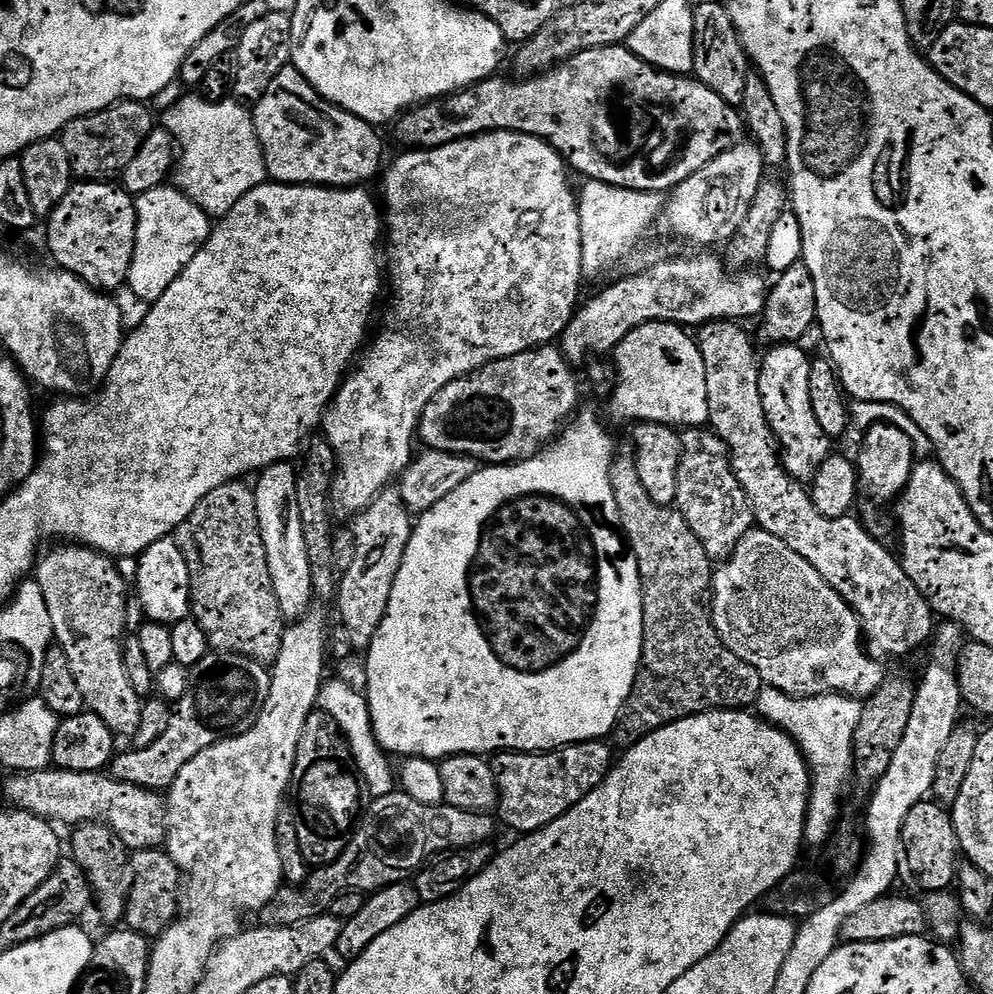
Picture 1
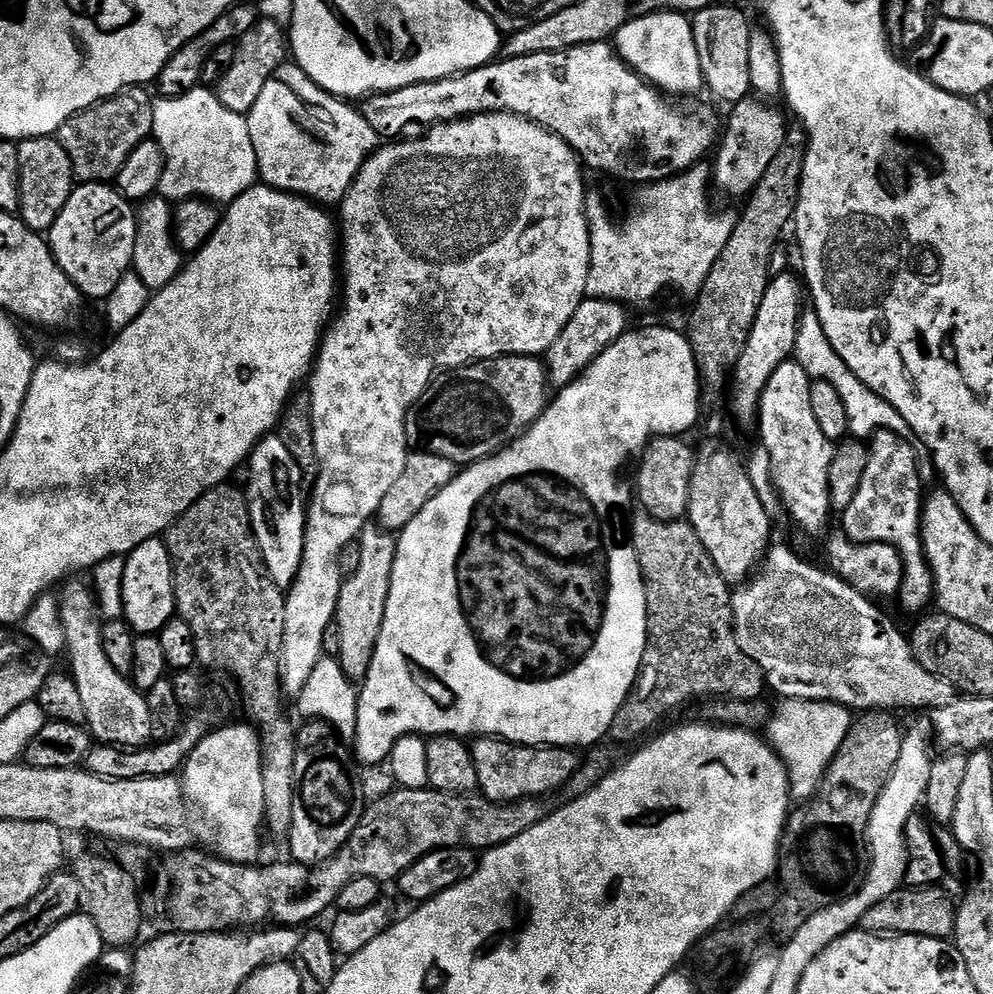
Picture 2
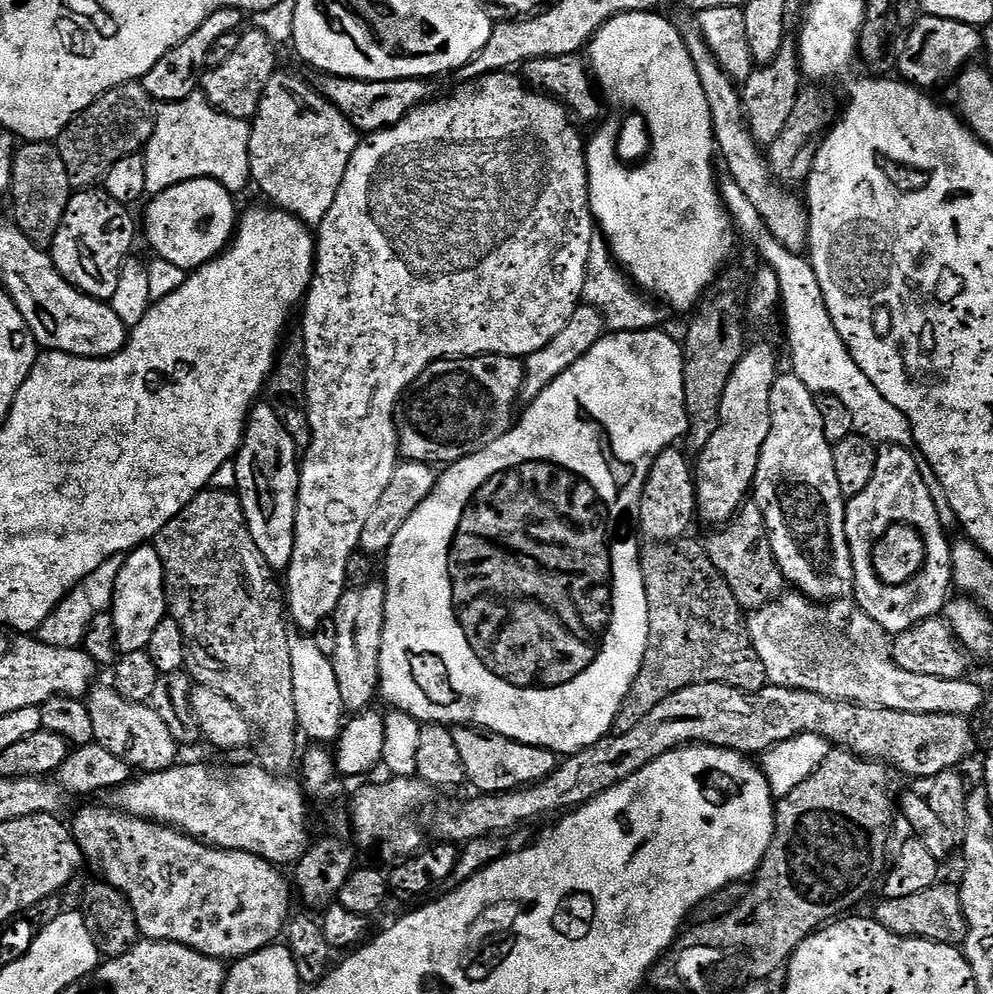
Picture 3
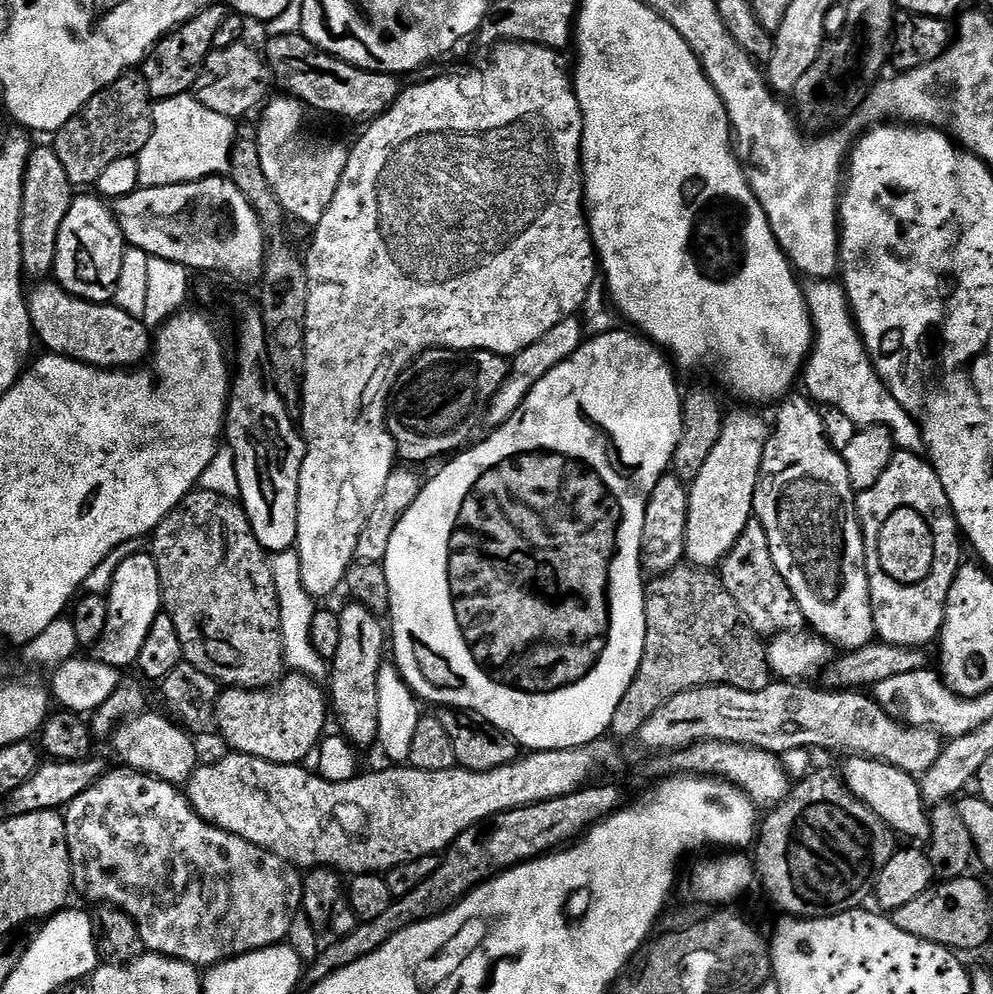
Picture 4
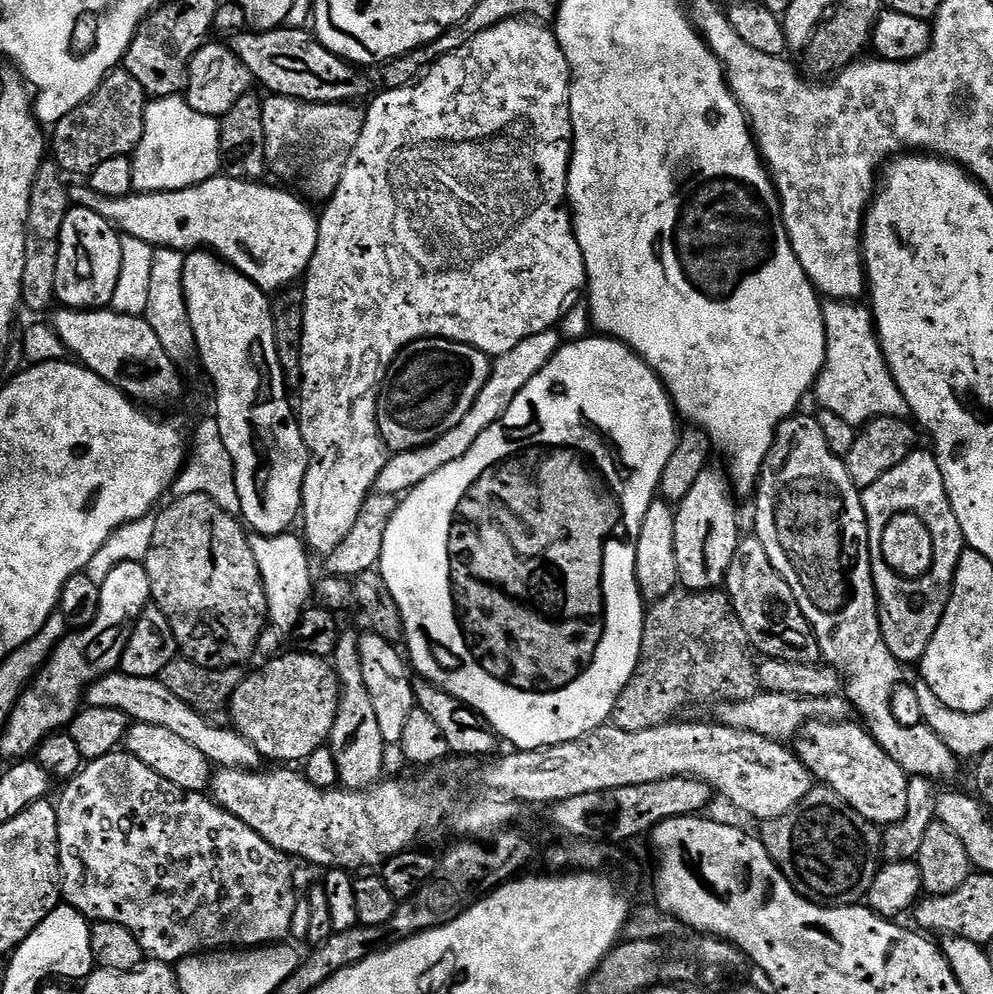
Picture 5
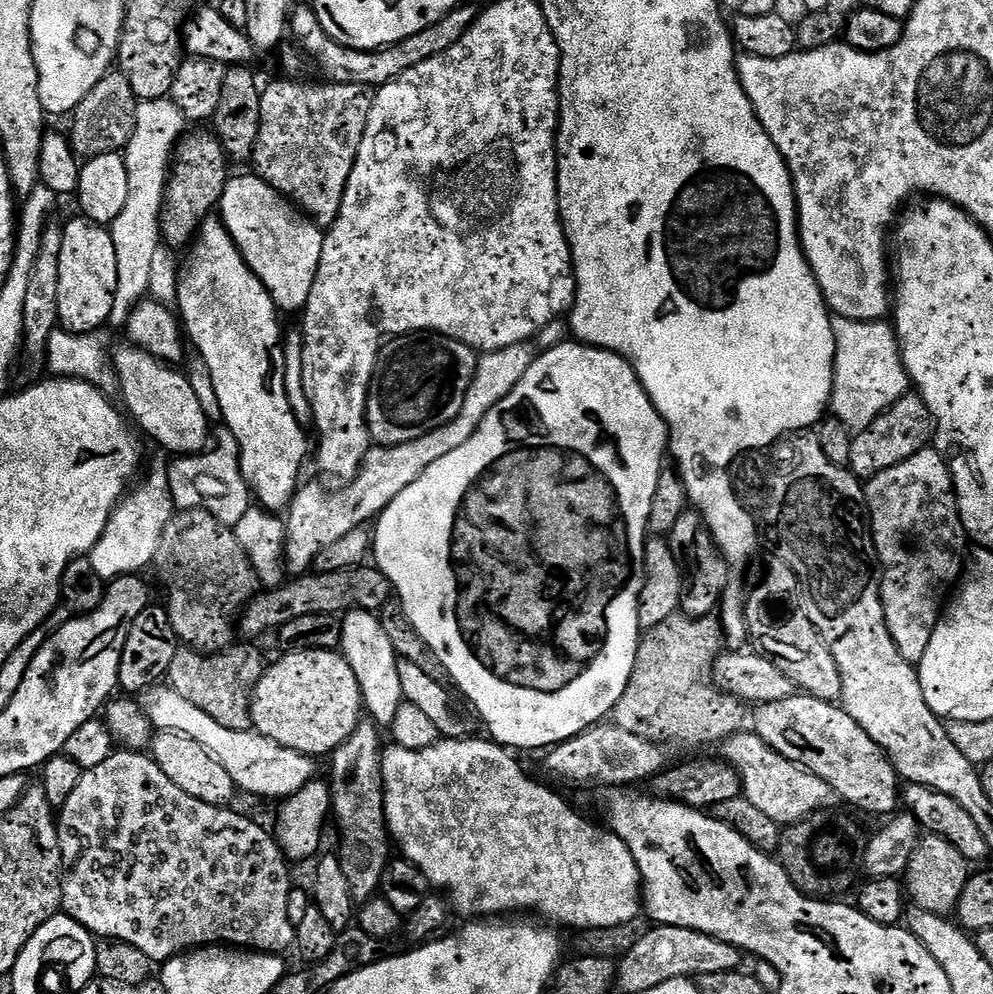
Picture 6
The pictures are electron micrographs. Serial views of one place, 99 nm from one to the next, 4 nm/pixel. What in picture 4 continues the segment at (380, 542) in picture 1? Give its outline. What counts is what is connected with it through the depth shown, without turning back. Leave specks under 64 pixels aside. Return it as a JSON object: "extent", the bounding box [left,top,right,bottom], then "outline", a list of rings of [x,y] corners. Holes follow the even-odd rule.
{"extent":[330,602,386,749],"outline":[[[350,602],[339,609],[342,635],[338,654],[330,662],[330,704],[334,716],[340,719],[339,731],[345,740],[357,749],[376,744],[378,734],[378,674],[386,662],[386,628],[381,617],[366,606]]]}

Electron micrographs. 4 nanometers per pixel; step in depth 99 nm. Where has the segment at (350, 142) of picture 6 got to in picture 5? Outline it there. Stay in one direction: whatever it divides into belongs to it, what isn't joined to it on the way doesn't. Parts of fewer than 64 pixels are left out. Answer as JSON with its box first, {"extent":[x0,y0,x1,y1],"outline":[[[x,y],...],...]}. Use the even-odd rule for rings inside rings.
{"extent":[262,94,365,201],"outline":[[[275,94],[267,98],[269,100],[265,99],[262,103],[262,130],[266,130],[266,158],[271,175],[274,174],[278,179],[285,180],[285,185],[291,186],[301,197],[309,201],[331,200],[338,190],[338,182],[342,182],[342,170],[346,170],[346,162],[350,162],[354,154],[354,146],[358,146],[358,138],[362,138],[365,109],[356,102],[305,104],[303,100]]]}

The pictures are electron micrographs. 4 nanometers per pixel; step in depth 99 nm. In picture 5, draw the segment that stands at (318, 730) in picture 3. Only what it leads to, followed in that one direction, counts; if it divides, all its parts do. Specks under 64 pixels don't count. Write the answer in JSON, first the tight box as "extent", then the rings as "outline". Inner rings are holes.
{"extent":[249,530,314,633],"outline":[[[289,530],[277,536],[249,535],[250,550],[254,550],[254,558],[258,561],[258,574],[262,574],[262,586],[266,590],[268,618],[271,627],[280,632],[291,633],[300,615],[309,607],[314,596],[314,579],[312,580],[312,564],[308,561],[310,549],[295,531]]]}

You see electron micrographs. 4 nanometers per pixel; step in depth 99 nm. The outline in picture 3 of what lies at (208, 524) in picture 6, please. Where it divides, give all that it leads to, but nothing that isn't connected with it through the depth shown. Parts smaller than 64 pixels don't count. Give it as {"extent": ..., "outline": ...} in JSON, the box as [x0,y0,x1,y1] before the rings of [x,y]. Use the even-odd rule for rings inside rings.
{"extent":[154,490,298,774],"outline":[[[205,490],[198,493],[180,513],[174,518],[170,518],[170,522],[166,522],[166,526],[162,526],[162,530],[155,538],[154,546],[158,550],[158,558],[162,558],[162,566],[164,567],[164,593],[168,599],[167,615],[174,622],[178,622],[178,626],[182,626],[182,638],[188,647],[188,659],[186,661],[188,675],[199,687],[218,690],[218,694],[222,694],[222,698],[230,698],[230,702],[234,702],[236,709],[247,718],[258,740],[261,740],[260,757],[258,757],[260,767],[267,772],[277,774],[291,773],[288,771],[291,770],[292,763],[294,763],[294,768],[298,760],[298,752],[296,756],[298,725],[296,723],[296,707],[294,706],[292,640],[290,635],[288,636],[290,624],[286,619],[286,596],[281,585],[280,588],[276,585],[276,580],[272,577],[275,576],[273,569],[269,568],[266,558],[262,558],[262,550],[258,550],[258,546],[250,534],[248,523],[244,517],[244,508],[240,505],[239,495],[235,491],[222,492],[215,490]]]}

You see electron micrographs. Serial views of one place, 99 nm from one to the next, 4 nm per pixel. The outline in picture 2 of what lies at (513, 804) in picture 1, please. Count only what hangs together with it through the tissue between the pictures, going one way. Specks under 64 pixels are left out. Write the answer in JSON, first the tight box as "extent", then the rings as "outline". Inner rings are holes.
{"extent":[470,736,582,804],"outline":[[[494,736],[473,739],[470,747],[474,770],[478,770],[479,795],[495,804],[517,804],[519,800],[551,797],[551,792],[567,789],[582,763],[581,753],[570,748],[513,744]]]}

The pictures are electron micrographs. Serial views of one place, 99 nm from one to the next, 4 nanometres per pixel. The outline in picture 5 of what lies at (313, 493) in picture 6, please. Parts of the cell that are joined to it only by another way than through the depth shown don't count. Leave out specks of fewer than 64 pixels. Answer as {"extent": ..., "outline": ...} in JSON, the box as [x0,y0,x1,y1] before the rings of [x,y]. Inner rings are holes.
{"extent":[375,328,562,498],"outline":[[[547,328],[542,334],[530,334],[530,338],[522,338],[522,342],[518,342],[518,346],[510,350],[510,354],[495,357],[492,360],[490,378],[486,378],[486,386],[482,386],[478,398],[474,398],[474,406],[470,406],[470,414],[466,414],[466,418],[462,418],[462,422],[458,422],[454,430],[442,434],[442,438],[426,446],[406,452],[392,452],[385,459],[382,470],[378,474],[375,491],[397,498],[403,497],[422,482],[426,482],[430,474],[438,474],[442,466],[450,466],[450,462],[458,462],[458,458],[462,458],[462,454],[466,454],[466,450],[470,450],[470,446],[474,446],[474,442],[478,442],[478,438],[482,438],[482,434],[486,434],[490,426],[500,423],[510,402],[518,398],[522,386],[526,386],[526,382],[530,382],[530,378],[534,378],[534,374],[538,374],[538,370],[542,370],[542,366],[546,366],[550,358],[554,358],[554,354],[561,346],[562,337],[559,331],[556,328]]]}

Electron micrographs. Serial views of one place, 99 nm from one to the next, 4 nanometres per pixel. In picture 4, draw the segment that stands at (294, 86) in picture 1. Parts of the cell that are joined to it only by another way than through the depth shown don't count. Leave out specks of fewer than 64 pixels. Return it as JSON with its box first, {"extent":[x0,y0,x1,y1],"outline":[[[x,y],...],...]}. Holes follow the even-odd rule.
{"extent":[256,95,350,228],"outline":[[[286,95],[277,97],[263,107],[260,122],[256,124],[256,141],[258,142],[262,174],[265,175],[270,190],[274,191],[274,196],[278,198],[285,213],[291,219],[293,217],[308,225],[308,228],[314,228],[322,220],[323,214],[326,214],[330,202],[333,201],[338,182],[341,181],[342,174],[345,172],[350,150],[346,144],[344,146],[340,142],[308,134],[304,122],[304,115],[306,115],[304,105],[295,97]]]}

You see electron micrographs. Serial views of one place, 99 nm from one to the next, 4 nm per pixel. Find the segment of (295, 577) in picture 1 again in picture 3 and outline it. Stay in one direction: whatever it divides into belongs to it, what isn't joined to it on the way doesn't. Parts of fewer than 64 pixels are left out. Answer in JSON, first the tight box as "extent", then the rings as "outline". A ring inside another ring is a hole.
{"extent":[234,402,300,570],"outline":[[[267,402],[257,403],[248,416],[244,429],[244,443],[234,457],[237,470],[237,489],[240,505],[244,508],[244,517],[248,523],[250,534],[262,550],[262,558],[266,558],[269,568],[287,570],[294,554],[294,534],[296,533],[296,495],[300,489],[300,464],[296,444],[286,434],[286,426],[278,422],[278,414]]]}

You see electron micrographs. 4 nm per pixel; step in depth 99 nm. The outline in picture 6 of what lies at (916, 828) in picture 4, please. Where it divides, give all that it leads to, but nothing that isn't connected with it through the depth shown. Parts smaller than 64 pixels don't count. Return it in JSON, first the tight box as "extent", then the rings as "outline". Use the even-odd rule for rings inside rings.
{"extent":[750,694,902,817],"outline":[[[797,694],[782,698],[782,702],[755,705],[753,712],[756,713],[751,713],[750,724],[756,736],[790,762],[801,764],[807,772],[822,778],[839,799],[841,796],[846,803],[872,816],[887,817],[897,811],[902,784],[895,766],[878,742],[839,703]]]}

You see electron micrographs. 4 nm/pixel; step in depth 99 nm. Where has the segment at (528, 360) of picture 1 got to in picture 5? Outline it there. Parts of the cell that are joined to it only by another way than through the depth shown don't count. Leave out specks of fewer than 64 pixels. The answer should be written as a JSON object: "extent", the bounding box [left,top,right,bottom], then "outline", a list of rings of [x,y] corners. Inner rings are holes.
{"extent":[376,338,492,452],"outline":[[[429,338],[415,340],[393,358],[376,398],[376,421],[385,449],[406,452],[426,446],[454,430],[490,378],[492,360],[462,342]]]}

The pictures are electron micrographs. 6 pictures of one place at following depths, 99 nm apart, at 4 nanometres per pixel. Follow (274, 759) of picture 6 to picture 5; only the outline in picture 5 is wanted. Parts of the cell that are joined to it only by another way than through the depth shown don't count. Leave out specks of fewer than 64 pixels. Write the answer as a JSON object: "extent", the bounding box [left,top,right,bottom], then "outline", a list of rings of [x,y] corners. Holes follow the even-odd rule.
{"extent":[86,671,262,770],"outline":[[[122,671],[111,672],[108,676],[103,676],[100,680],[93,680],[88,685],[86,693],[86,704],[90,708],[113,708],[122,710],[129,718],[129,721],[137,724],[149,724],[150,726],[166,726],[166,730],[171,730],[173,734],[179,734],[190,746],[198,746],[202,754],[211,760],[213,765],[220,768],[247,768],[256,770],[261,767],[262,758],[246,738],[242,738],[240,733],[228,728],[215,728],[212,724],[207,724],[205,717],[197,712],[178,694],[170,694],[166,690],[164,683],[159,678],[134,678],[127,676]]]}

